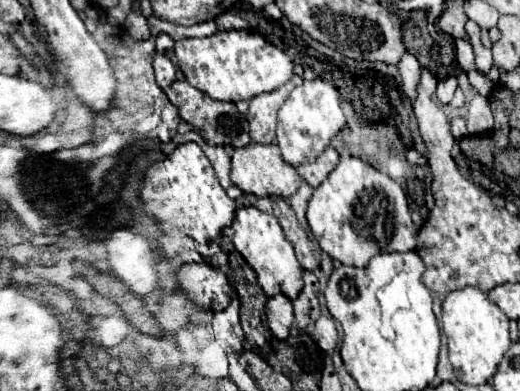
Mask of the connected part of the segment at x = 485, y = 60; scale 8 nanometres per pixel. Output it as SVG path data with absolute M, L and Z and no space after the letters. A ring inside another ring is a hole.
M467 21L465 23L465 31L471 39L471 45L475 49L475 63L477 63L477 69L491 69L493 65L493 55L491 55L491 49L483 47L481 41L479 41L479 25L475 21Z

